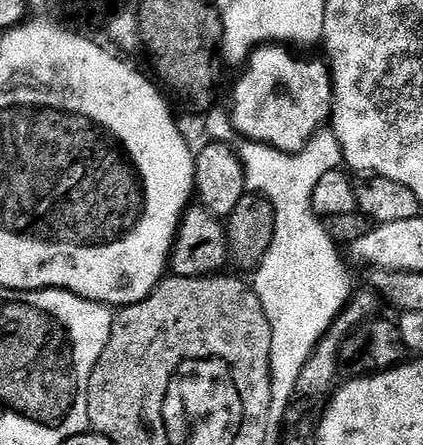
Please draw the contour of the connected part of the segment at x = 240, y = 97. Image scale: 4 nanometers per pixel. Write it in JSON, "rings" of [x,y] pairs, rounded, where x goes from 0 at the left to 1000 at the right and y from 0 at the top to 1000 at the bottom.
{"rings":[[[634,99],[596,112],[593,124],[584,130],[579,146],[563,160],[565,178],[556,184],[556,196],[546,202],[546,238],[541,236],[541,254],[546,261],[548,285],[558,294],[565,292],[577,303],[577,312],[596,319],[626,321],[641,330],[655,333],[660,339],[678,344],[697,344],[726,326],[730,315],[749,294],[766,290],[775,281],[783,261],[783,236],[787,234],[787,189],[783,187],[783,151],[771,137],[752,139],[745,130],[704,130],[695,110],[681,108],[669,99]]]}

